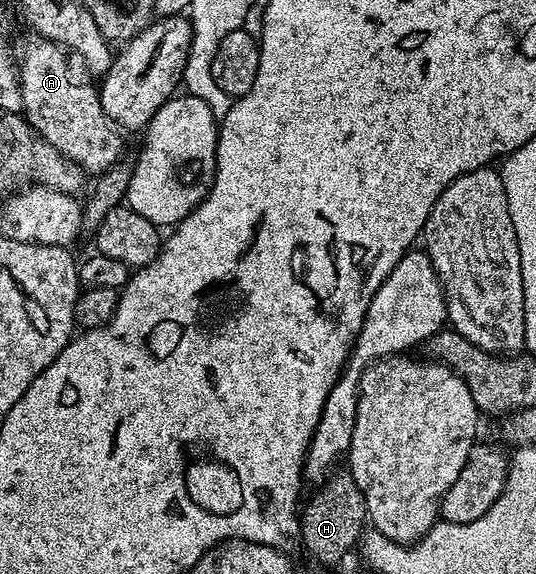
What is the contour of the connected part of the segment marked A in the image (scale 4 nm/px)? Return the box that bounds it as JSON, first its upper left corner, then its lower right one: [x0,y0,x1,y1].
[19,36,122,175]

